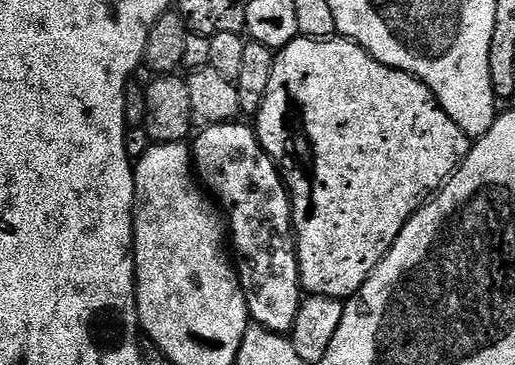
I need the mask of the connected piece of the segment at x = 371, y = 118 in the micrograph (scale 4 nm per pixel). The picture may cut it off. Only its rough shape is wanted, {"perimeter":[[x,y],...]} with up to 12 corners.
{"perimeter":[[342,37],[276,54],[257,134],[300,288],[344,301],[468,135]]}

